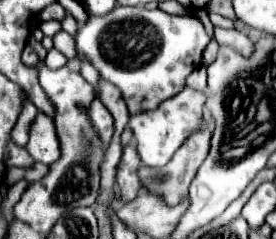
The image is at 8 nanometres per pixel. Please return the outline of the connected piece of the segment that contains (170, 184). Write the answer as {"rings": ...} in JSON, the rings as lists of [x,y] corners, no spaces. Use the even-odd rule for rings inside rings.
{"rings":[[[202,119],[200,129],[186,139],[186,143],[176,151],[174,159],[168,165],[160,169],[140,167],[138,175],[142,187],[146,187],[150,193],[164,197],[170,205],[176,205],[188,193],[188,185],[194,179],[202,161],[206,159],[208,149],[210,149],[210,129],[208,121]]]}

